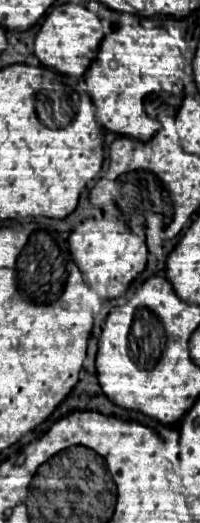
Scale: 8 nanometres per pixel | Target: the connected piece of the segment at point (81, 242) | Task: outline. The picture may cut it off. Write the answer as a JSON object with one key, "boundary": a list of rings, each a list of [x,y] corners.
{"boundary":[[[88,218],[80,222],[68,238],[72,258],[84,274],[86,284],[106,300],[122,296],[130,282],[146,270],[148,263],[148,248],[144,238],[130,230],[122,232],[120,226],[124,224],[114,218]]]}

